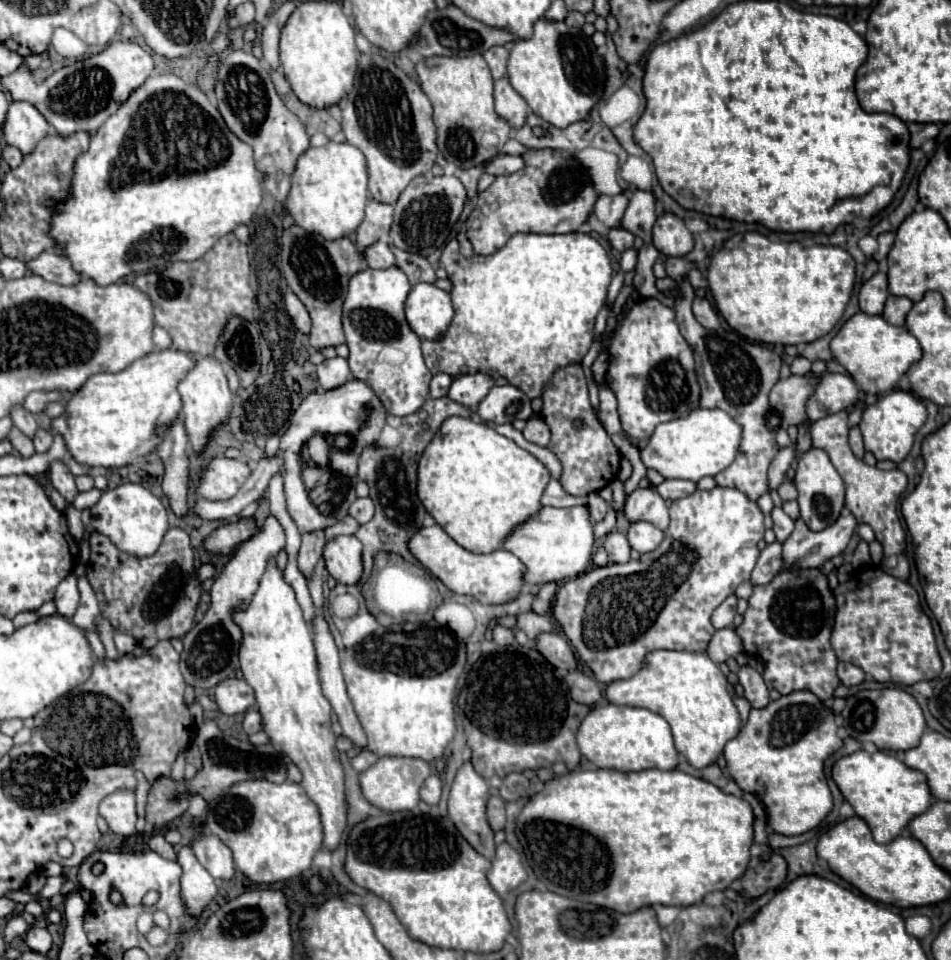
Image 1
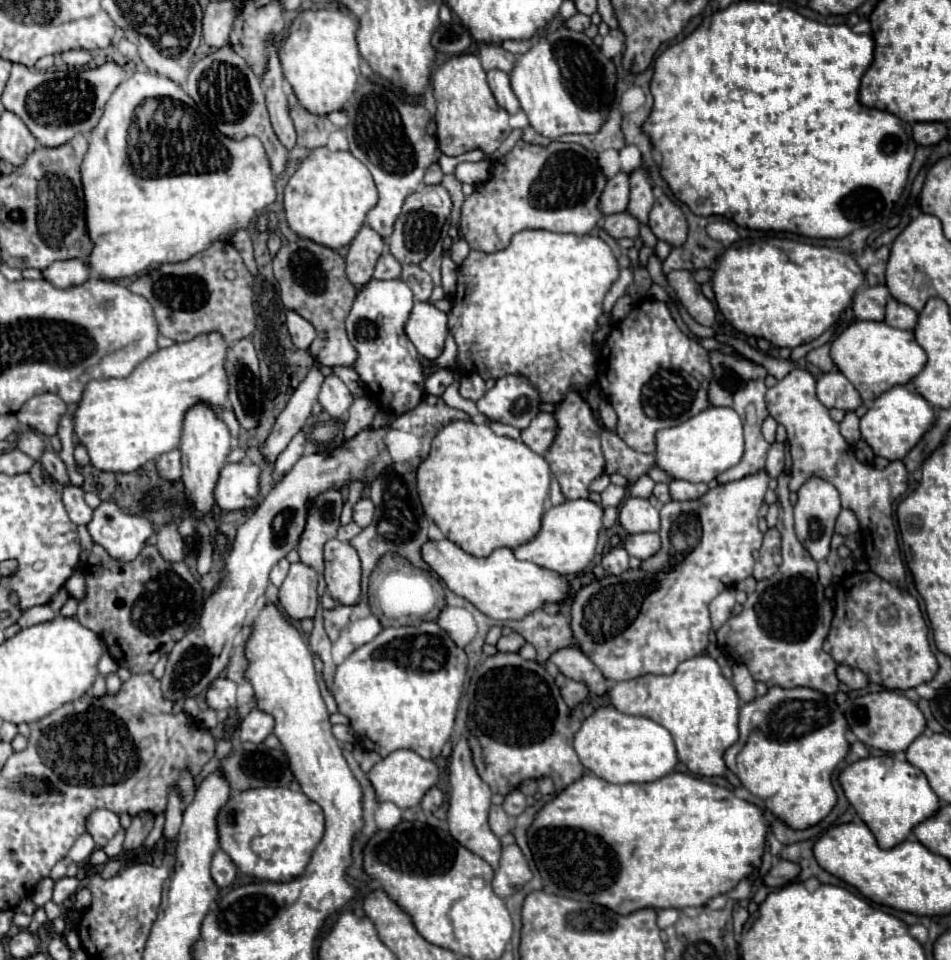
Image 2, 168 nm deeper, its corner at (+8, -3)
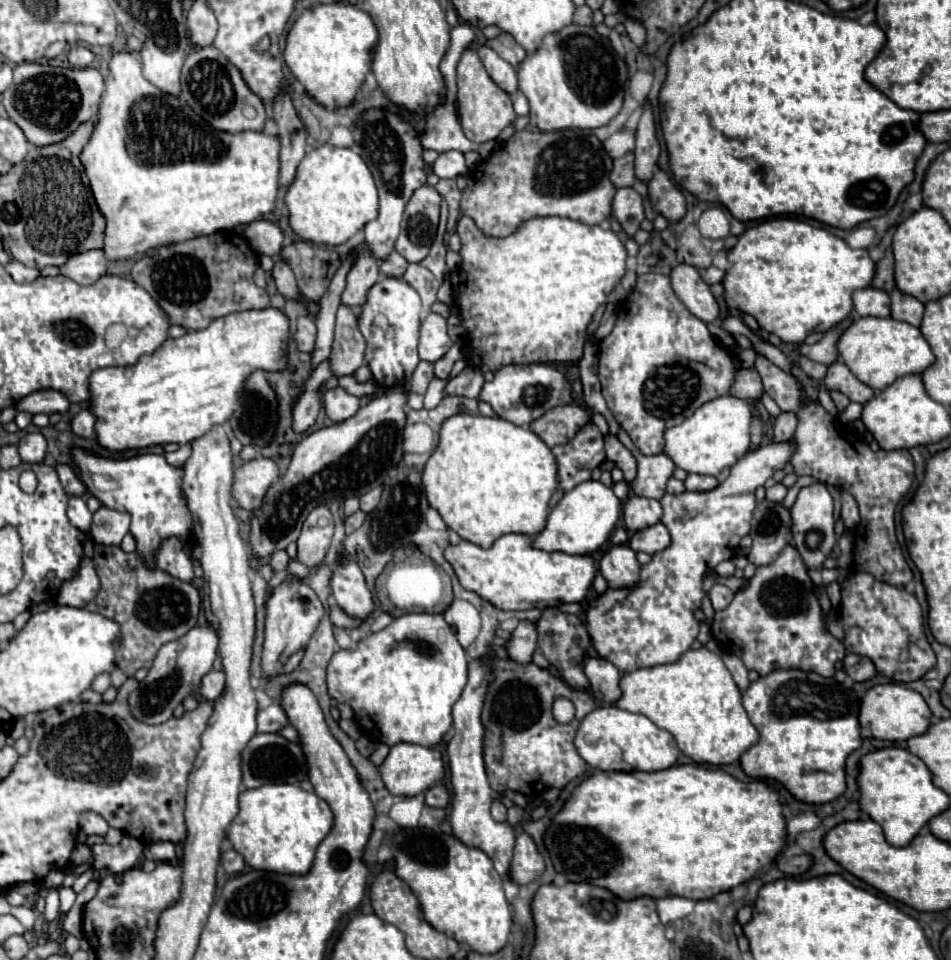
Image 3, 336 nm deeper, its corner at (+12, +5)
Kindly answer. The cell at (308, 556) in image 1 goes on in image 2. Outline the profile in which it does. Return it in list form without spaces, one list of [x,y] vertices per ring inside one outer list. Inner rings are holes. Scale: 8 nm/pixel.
[[[302,562],[290,564],[290,572],[284,584],[280,586],[278,606],[292,620],[314,618],[318,606],[316,586],[318,586],[318,574],[314,568]]]

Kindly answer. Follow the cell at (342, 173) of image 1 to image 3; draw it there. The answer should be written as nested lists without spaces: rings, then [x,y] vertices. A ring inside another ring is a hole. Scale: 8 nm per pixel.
[[[322,144],[308,152],[286,192],[292,230],[306,242],[340,246],[378,216],[378,192],[366,162],[350,148]]]

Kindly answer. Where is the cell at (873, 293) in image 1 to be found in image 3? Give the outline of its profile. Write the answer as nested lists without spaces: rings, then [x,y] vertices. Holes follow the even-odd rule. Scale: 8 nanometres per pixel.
[[[864,288],[854,292],[854,310],[860,316],[878,316],[888,318],[890,316],[890,296],[884,290]]]

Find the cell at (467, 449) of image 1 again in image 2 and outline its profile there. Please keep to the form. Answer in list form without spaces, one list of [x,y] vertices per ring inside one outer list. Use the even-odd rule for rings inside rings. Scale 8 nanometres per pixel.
[[[466,420],[446,424],[432,440],[430,454],[418,466],[418,494],[424,514],[434,520],[442,534],[472,556],[488,556],[496,548],[516,548],[536,536],[544,502],[550,492],[550,466],[524,442],[496,436],[490,426]]]

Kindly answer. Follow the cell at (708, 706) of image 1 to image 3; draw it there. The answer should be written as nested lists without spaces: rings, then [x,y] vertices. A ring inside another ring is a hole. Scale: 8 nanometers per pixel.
[[[708,648],[688,650],[672,664],[640,668],[630,674],[624,674],[620,686],[622,686],[622,698],[616,702],[616,706],[628,712],[642,714],[650,718],[656,726],[668,730],[676,738],[678,748],[698,764],[724,766],[724,764],[738,762],[738,758],[752,744],[758,742],[758,730],[752,726],[752,722],[746,716],[746,710],[742,706],[742,694],[734,684],[732,674],[724,666],[722,658],[710,652]]]

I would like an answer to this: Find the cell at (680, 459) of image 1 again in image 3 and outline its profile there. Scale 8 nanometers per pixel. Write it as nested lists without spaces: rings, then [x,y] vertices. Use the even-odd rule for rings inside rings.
[[[720,396],[700,406],[686,422],[666,430],[664,452],[678,468],[694,474],[716,476],[724,468],[734,466],[750,450],[750,422],[752,412],[746,400],[736,396]]]

